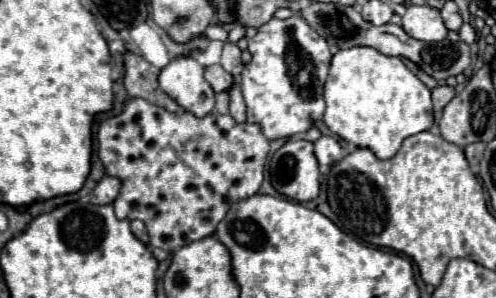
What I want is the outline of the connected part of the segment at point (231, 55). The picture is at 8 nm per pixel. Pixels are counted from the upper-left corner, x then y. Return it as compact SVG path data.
M227 43L221 53L221 67L229 71L233 77L237 77L243 71L243 61L241 61L241 49L233 43Z

